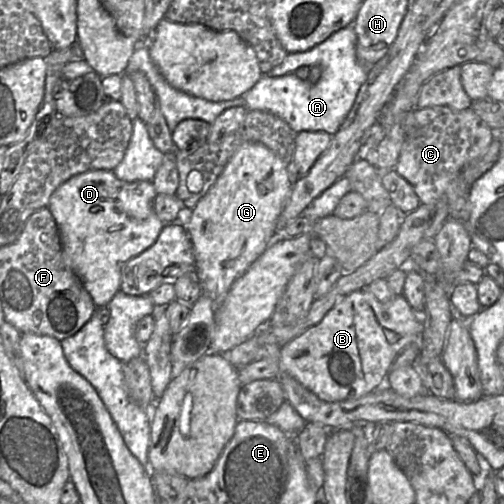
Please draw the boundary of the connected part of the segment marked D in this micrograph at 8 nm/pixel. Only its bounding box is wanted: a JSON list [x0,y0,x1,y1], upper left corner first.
[47,170,167,307]

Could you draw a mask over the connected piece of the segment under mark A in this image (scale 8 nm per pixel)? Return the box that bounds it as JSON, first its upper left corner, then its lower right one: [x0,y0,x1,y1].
[241,26,369,135]

